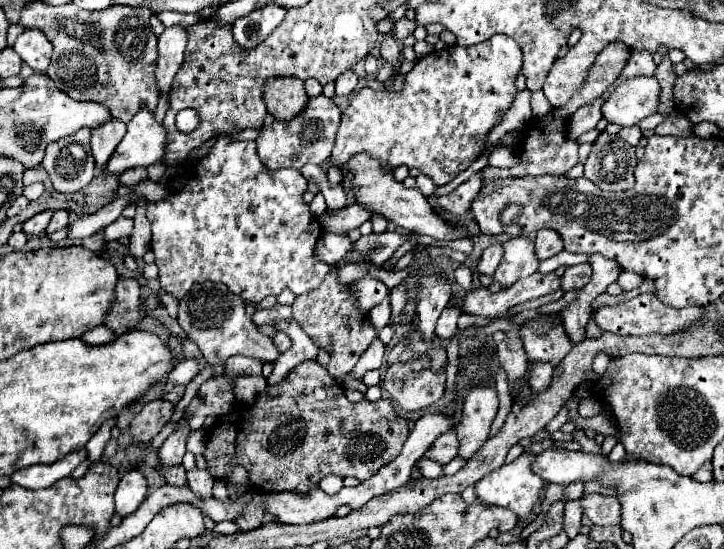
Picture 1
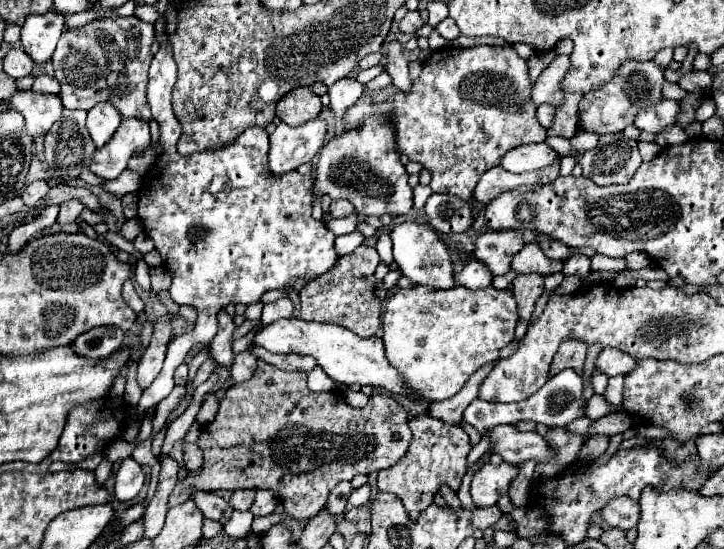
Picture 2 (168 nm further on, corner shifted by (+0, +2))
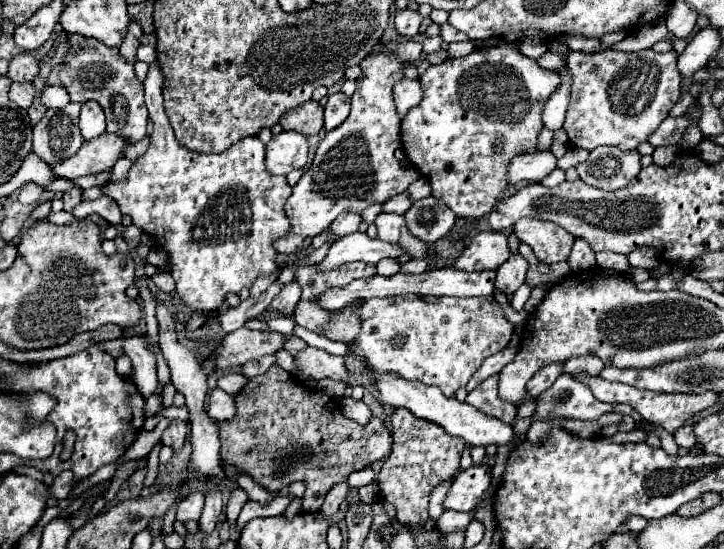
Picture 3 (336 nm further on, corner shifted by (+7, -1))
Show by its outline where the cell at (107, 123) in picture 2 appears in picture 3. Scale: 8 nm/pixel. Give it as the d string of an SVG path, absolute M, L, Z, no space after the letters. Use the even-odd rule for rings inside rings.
M86 102L82 104L80 112L80 130L84 140L92 140L100 134L106 132L106 122L104 122L104 112L98 102Z

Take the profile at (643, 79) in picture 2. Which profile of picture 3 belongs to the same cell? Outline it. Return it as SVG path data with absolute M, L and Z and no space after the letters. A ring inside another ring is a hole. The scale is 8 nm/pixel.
M604 50L594 52L586 58L584 52L570 52L568 54L568 70L572 76L570 86L570 104L566 112L564 130L570 142L578 148L594 150L598 146L616 146L622 152L636 150L638 144L646 142L650 132L658 128L658 124L668 116L670 108L678 102L680 96L680 72L676 68L678 54L676 50L668 52L616 52Z

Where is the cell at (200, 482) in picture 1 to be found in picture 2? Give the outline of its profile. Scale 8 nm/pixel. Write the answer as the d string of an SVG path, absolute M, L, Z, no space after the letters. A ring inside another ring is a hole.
M185 445L185 453L183 453L183 461L187 471L197 471L203 465L203 453L197 445Z

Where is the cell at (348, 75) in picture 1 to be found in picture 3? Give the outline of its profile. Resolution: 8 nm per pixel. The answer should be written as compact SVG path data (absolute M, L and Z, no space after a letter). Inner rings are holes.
M342 92L330 94L328 102L326 102L326 108L324 108L324 122L326 122L324 128L328 132L338 128L348 118L348 112L350 112L350 98Z

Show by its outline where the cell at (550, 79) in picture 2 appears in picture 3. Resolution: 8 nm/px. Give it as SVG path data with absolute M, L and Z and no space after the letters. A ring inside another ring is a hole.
M568 68L558 70L558 74L562 76L564 82L552 94L552 98L546 102L546 108L544 108L544 114L542 114L544 126L550 128L552 132L556 132L556 130L562 128L564 114L566 114L566 108L568 108L568 98L570 98L570 74L568 74Z

